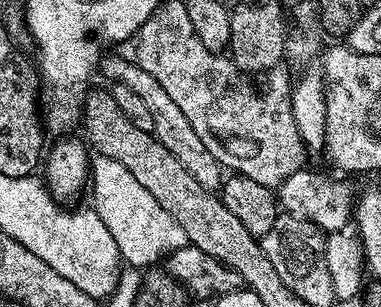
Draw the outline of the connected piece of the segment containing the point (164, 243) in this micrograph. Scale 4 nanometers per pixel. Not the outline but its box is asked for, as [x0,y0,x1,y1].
[90,159,189,270]

